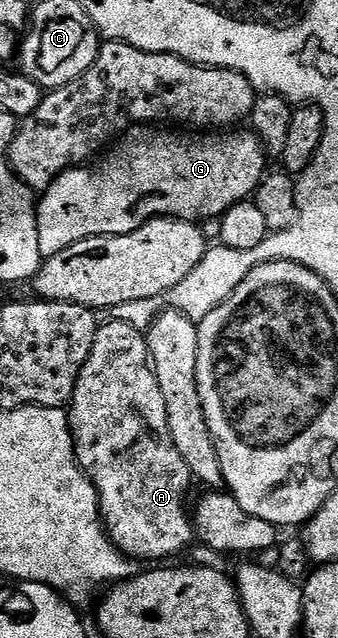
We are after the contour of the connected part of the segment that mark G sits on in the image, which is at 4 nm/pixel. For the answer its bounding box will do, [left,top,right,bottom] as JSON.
[37,125,269,259]

